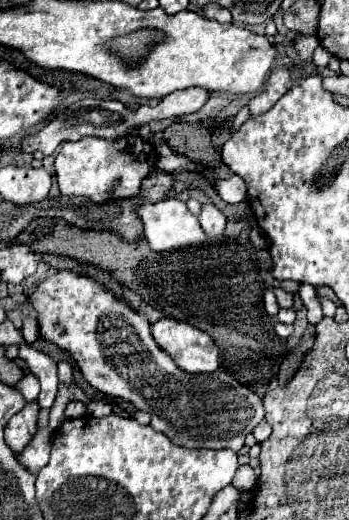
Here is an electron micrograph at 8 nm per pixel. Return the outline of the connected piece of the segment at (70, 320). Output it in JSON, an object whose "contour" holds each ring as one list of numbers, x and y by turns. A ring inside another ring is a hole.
{"contour":[[57,272,51,278,43,280,39,288,31,294,29,302,39,312,39,330,41,336,59,348,67,350,85,380,101,394,115,396,119,400,131,402,137,410,151,414,151,428,169,436,171,442,185,448,231,448,237,452,245,436,263,420,263,398,257,396,247,386,241,386,233,376,223,370,213,374,191,374,179,370,179,366,157,346,151,336,151,326,145,316,139,316,133,308,119,302,103,284,93,282,87,276,73,272]]}

